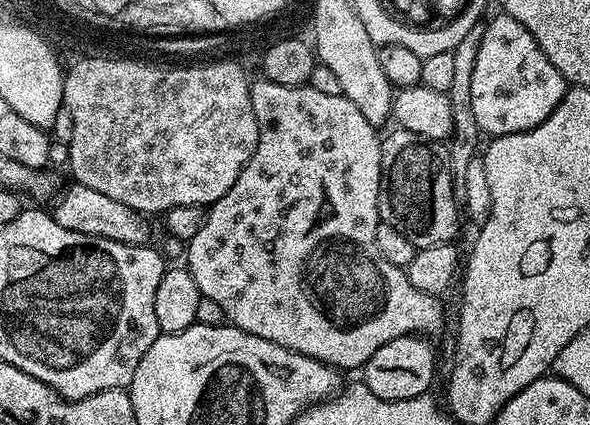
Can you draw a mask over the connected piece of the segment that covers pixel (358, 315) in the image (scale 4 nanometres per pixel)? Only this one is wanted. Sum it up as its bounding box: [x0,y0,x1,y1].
[186,79,444,371]

